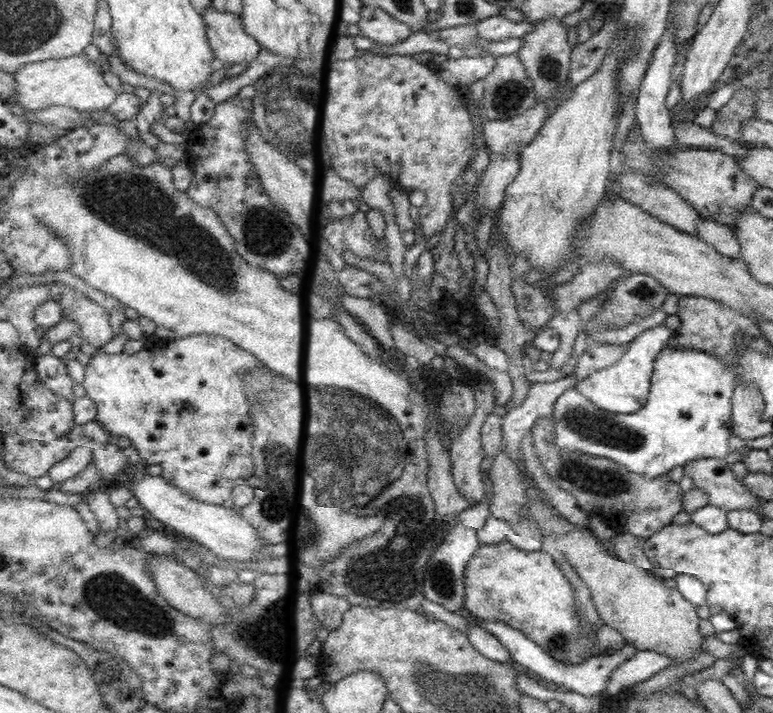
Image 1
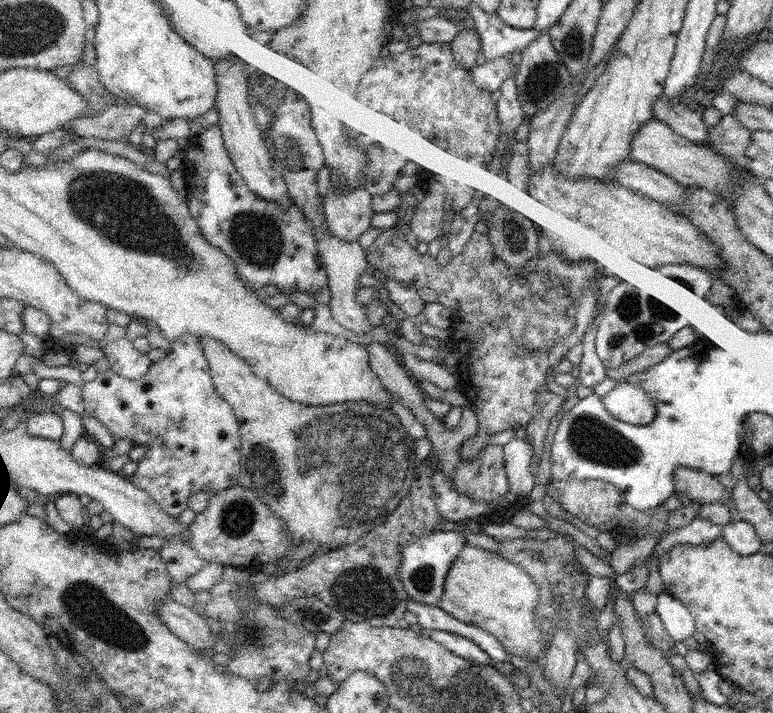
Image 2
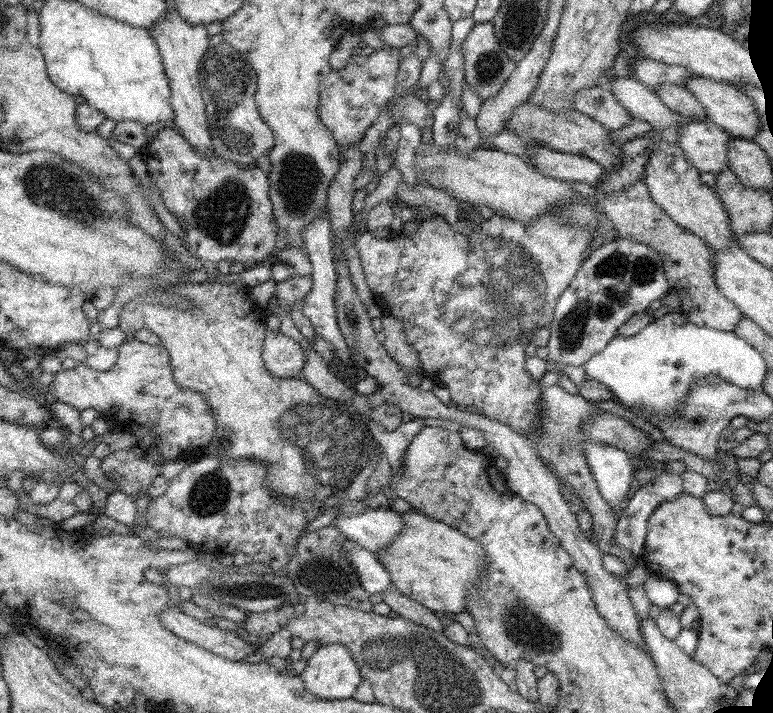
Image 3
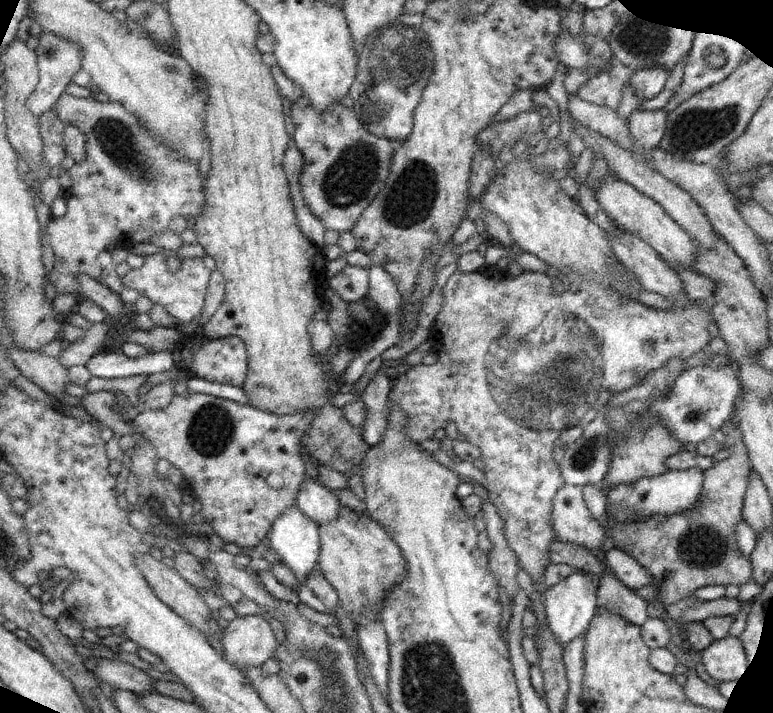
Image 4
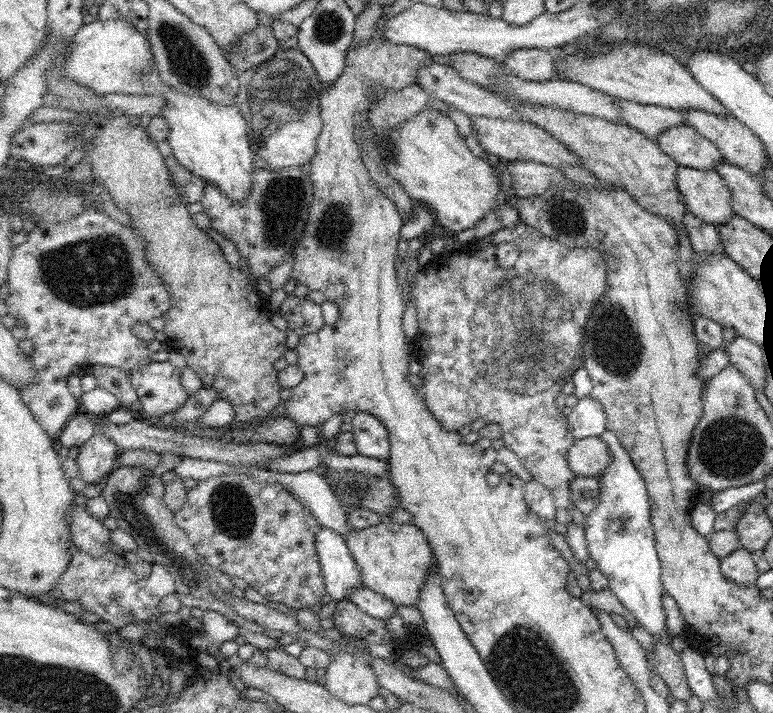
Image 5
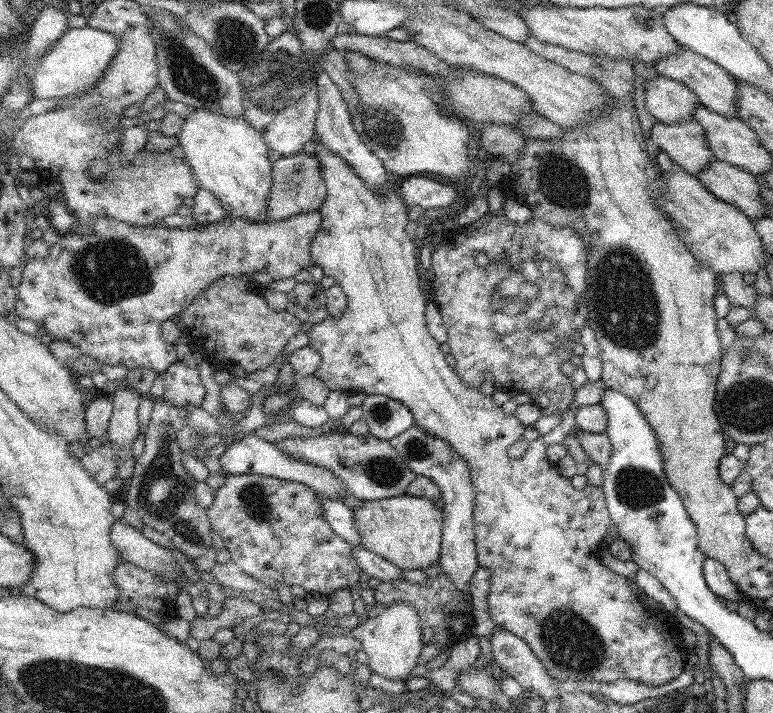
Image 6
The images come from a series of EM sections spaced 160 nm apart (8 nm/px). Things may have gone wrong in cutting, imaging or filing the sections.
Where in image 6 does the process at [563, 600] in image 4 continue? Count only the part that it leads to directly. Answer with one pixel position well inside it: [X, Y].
[648, 516]

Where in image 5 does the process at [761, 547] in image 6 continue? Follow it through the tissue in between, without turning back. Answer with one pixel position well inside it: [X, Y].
[738, 567]

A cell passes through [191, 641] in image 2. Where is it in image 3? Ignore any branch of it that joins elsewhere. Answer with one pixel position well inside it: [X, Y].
[228, 645]

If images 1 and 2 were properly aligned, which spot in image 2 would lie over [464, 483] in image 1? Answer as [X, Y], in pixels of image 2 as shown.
[476, 500]

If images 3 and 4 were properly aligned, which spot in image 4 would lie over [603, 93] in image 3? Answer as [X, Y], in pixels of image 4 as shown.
[732, 238]

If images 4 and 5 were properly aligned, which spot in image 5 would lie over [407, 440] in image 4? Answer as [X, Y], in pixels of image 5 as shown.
[419, 448]

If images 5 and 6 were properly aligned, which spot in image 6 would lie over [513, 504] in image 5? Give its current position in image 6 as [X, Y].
[536, 474]

